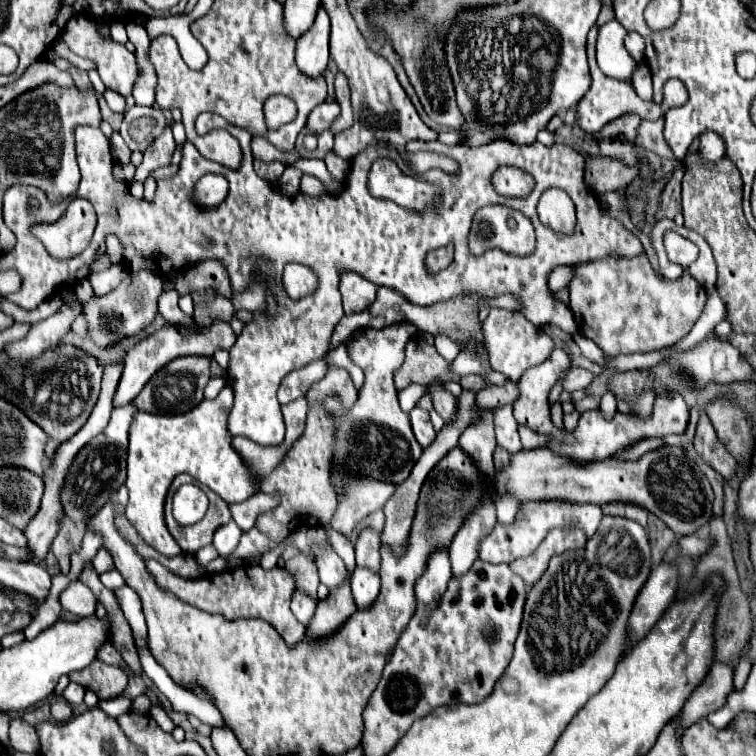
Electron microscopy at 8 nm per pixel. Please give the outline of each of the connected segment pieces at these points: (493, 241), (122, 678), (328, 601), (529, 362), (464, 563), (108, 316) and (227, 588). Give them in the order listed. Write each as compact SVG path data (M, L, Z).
M485 206L473 218L469 246L473 254L483 254L495 246L511 246L515 256L525 256L535 246L535 230L533 224L517 210Z
M101 660L93 662L93 666L69 674L71 682L81 684L87 690L93 690L101 700L109 700L119 696L127 686L127 674L121 668L103 664Z
M347 578L341 586L337 586L337 590L331 590L329 596L319 602L315 616L307 626L307 632L313 634L315 638L327 636L333 630L337 630L345 622L345 618L349 618L355 610L357 606L353 602L353 594L349 590L349 578Z
M493 308L483 324L483 336L485 336L485 348L489 354L489 364L493 370L505 374L509 380L519 380L521 374L533 366L539 366L549 358L555 344L553 338L545 332L541 332L537 326L527 322L519 312Z
M485 502L485 506L477 506L473 516L465 520L465 526L461 526L453 542L449 544L453 576L461 576L471 568L471 564L479 556L477 554L479 540L485 538L493 530L495 524L497 524L495 502Z
M141 270L137 274L131 274L121 282L119 288L115 288L107 296L93 296L87 304L83 304L85 318L87 318L87 332L91 334L93 342L99 348L111 346L119 342L125 336L133 336L135 332L149 326L157 316L157 298L163 292L161 278L153 274L151 270Z
M153 559L147 560L149 572L155 576L157 584L169 592L173 592L177 598L181 598L187 604L193 604L205 612L221 614L221 616L257 616L269 622L283 640L293 646L297 644L303 634L305 626L297 622L293 612L289 610L291 594L295 590L295 578L285 568L271 568L263 570L261 566L239 566L233 570L225 570L221 574L205 574L199 580L185 580L181 576L175 576L165 566Z

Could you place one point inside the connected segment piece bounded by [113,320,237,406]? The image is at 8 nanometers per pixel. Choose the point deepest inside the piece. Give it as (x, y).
(152, 353)

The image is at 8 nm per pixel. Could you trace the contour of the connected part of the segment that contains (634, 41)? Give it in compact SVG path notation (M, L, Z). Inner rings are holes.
M629 32L629 34L625 36L625 48L629 50L629 54L631 54L631 58L633 58L635 62L643 62L645 40L641 38L641 34L637 34L637 32Z

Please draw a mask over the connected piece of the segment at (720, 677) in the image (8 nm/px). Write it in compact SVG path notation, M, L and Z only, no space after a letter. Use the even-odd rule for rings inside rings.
M715 662L711 666L705 682L691 694L691 698L681 710L685 728L705 718L707 714L719 710L727 702L727 696L733 690L733 676L735 676L733 664Z

